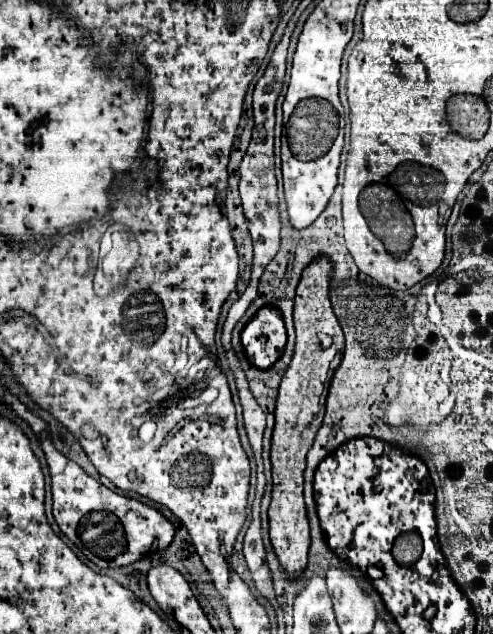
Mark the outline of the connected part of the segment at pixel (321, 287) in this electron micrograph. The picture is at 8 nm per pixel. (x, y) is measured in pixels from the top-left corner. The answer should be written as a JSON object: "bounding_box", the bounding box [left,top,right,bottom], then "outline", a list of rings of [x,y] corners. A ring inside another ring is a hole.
{"bounding_box":[268,256,344,580],"outline":[[[316,256],[304,272],[296,288],[296,298],[294,298],[294,328],[296,328],[296,350],[294,358],[284,374],[284,380],[280,384],[280,394],[276,402],[276,426],[274,426],[274,436],[272,436],[272,478],[274,478],[274,488],[272,488],[272,502],[268,508],[268,520],[270,520],[270,542],[274,546],[276,558],[286,572],[290,580],[296,580],[306,564],[308,564],[308,548],[310,548],[310,532],[308,532],[308,516],[306,516],[306,504],[302,496],[302,474],[306,468],[306,452],[314,444],[314,436],[318,428],[322,426],[324,418],[324,404],[330,388],[330,380],[336,372],[336,368],[342,362],[342,350],[344,350],[344,334],[338,324],[338,318],[334,316],[332,304],[330,304],[330,282],[332,282],[332,260],[328,256]],[[320,334],[328,334],[332,338],[332,344],[328,348],[322,346]]]}

